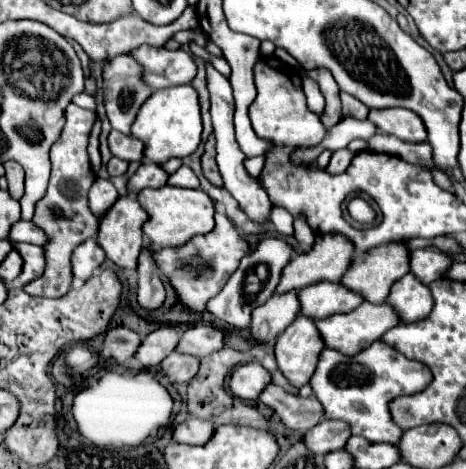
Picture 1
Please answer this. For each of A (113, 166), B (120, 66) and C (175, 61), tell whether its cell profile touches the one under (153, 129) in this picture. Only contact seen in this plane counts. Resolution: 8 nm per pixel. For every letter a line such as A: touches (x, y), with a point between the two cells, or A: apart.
A: apart
B: touches (138, 110)
C: touches (171, 86)

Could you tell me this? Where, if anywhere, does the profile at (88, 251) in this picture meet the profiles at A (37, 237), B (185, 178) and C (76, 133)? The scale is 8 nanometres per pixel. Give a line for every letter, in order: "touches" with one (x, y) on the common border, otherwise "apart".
A: apart
B: apart
C: touches (72, 254)

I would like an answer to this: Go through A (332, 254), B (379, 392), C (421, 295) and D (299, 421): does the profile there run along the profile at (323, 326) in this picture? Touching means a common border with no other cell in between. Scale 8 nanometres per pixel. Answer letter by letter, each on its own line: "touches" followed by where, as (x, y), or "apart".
A: apart
B: touches (354, 354)
C: touches (395, 311)
D: apart

